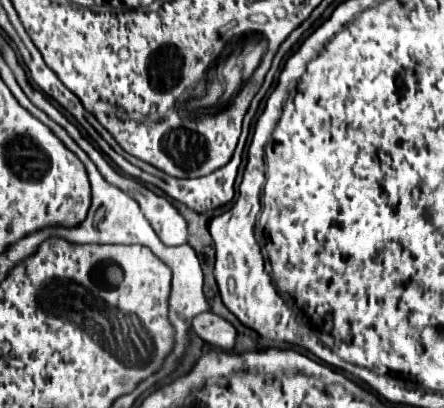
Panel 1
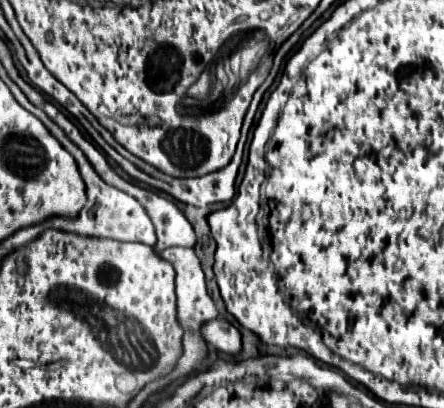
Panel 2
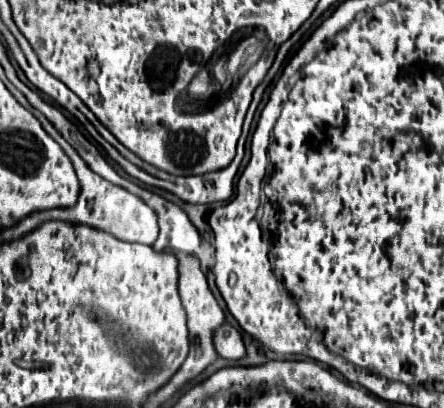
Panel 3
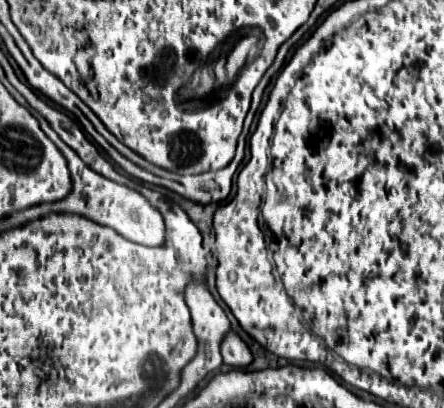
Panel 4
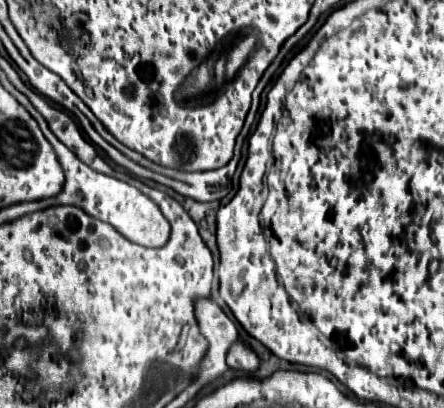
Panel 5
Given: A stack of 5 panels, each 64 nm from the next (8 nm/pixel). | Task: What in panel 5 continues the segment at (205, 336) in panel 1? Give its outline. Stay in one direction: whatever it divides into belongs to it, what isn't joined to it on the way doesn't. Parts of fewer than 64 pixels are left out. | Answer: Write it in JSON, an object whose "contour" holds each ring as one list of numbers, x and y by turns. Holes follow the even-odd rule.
{"contour":[[234,342,226,354,226,362,236,372,254,372,258,368,258,356,242,342]]}

